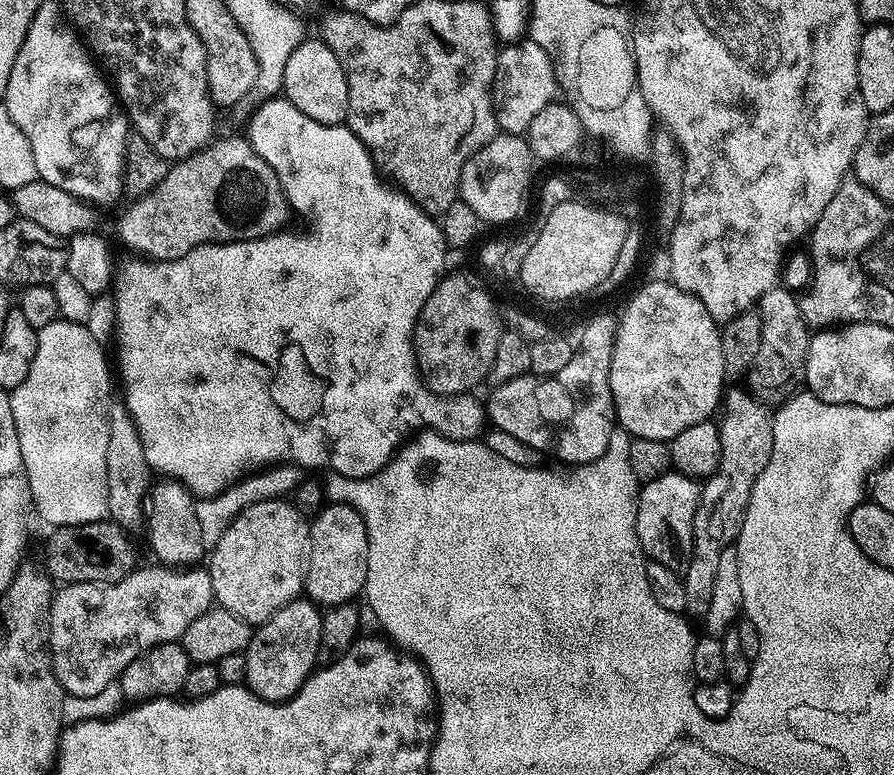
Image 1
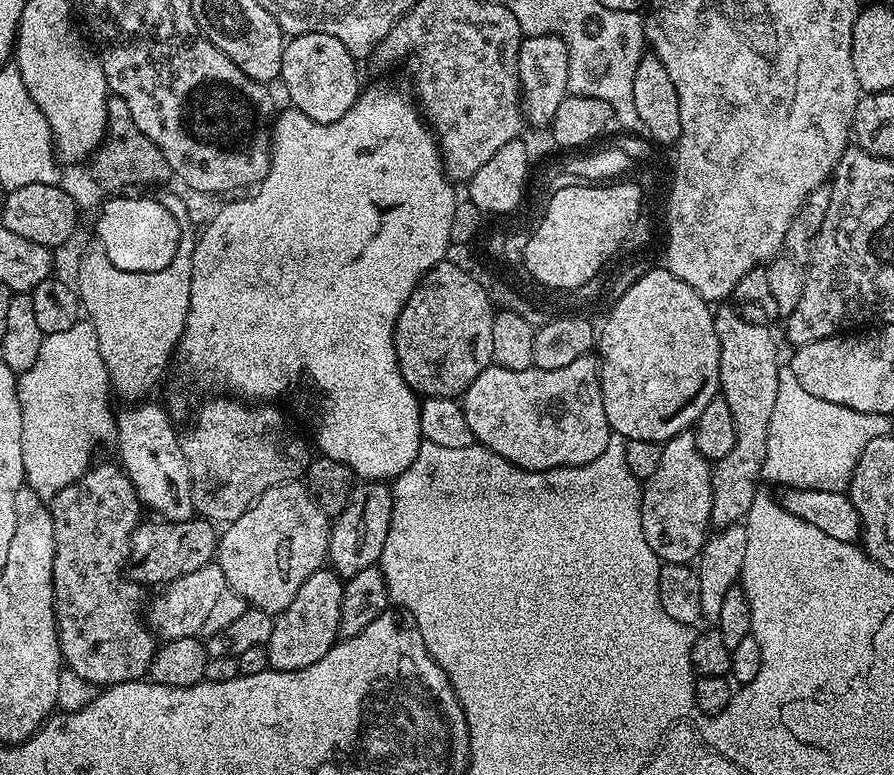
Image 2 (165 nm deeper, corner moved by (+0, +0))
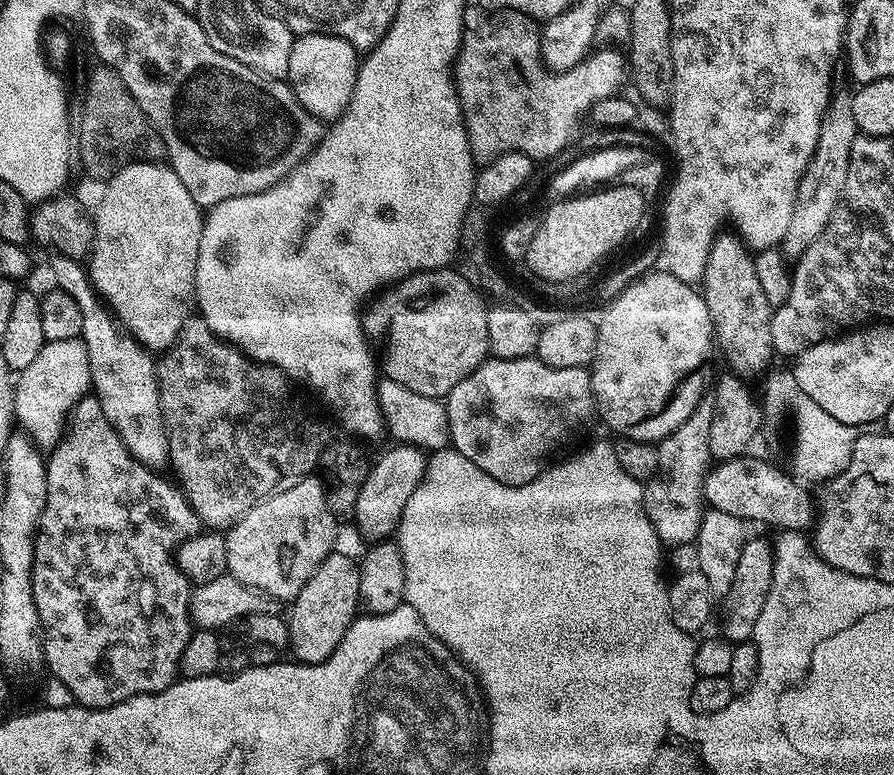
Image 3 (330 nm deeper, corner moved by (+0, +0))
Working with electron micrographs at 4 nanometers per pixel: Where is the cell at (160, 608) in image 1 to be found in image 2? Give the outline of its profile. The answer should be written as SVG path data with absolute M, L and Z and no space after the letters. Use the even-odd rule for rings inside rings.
M216 562L202 566L192 574L182 574L177 580L169 580L157 592L160 593L153 598L152 605L149 608L147 605L146 620L155 635L164 640L213 636L218 630L230 626L246 607L242 597L226 582L226 574L222 574Z

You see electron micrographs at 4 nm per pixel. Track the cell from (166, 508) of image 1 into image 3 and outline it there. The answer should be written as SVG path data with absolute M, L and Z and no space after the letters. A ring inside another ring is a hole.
M53 255L52 276L55 287L62 289L74 302L78 302L78 311L82 313L82 339L85 344L86 354L89 358L89 378L91 391L96 401L102 406L102 414L116 428L116 433L122 438L126 450L132 455L133 460L144 464L147 468L163 469L169 463L168 435L162 422L160 410L160 391L156 381L157 361L149 349L143 348L131 334L126 331L119 320L112 315L107 304L104 303L99 292L92 286L89 273L85 265L79 260L71 260L69 256Z

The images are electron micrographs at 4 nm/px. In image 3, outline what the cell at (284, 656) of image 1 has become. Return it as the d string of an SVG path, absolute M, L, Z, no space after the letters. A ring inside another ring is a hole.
M334 550L310 574L306 586L298 590L298 594L290 601L292 613L287 613L288 642L290 652L302 664L323 664L338 650L338 642L350 630L355 622L358 609L361 607L360 598L360 569L355 559L351 560L341 550Z

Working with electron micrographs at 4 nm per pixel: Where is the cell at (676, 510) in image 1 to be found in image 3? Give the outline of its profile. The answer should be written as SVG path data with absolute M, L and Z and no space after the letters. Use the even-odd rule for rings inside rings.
M715 399L700 400L692 413L657 447L657 473L647 481L644 506L657 534L665 545L688 544L695 541L700 520L706 511L704 480L708 477L714 457L710 450L710 426L716 413Z

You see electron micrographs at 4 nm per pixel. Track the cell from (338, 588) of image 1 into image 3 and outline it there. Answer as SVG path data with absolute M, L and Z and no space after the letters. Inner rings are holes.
M397 443L396 448L375 457L368 469L366 482L362 482L362 494L358 494L358 506L354 513L356 528L368 542L387 540L399 529L400 519L406 510L406 502L422 482L428 468L428 456L411 444Z

